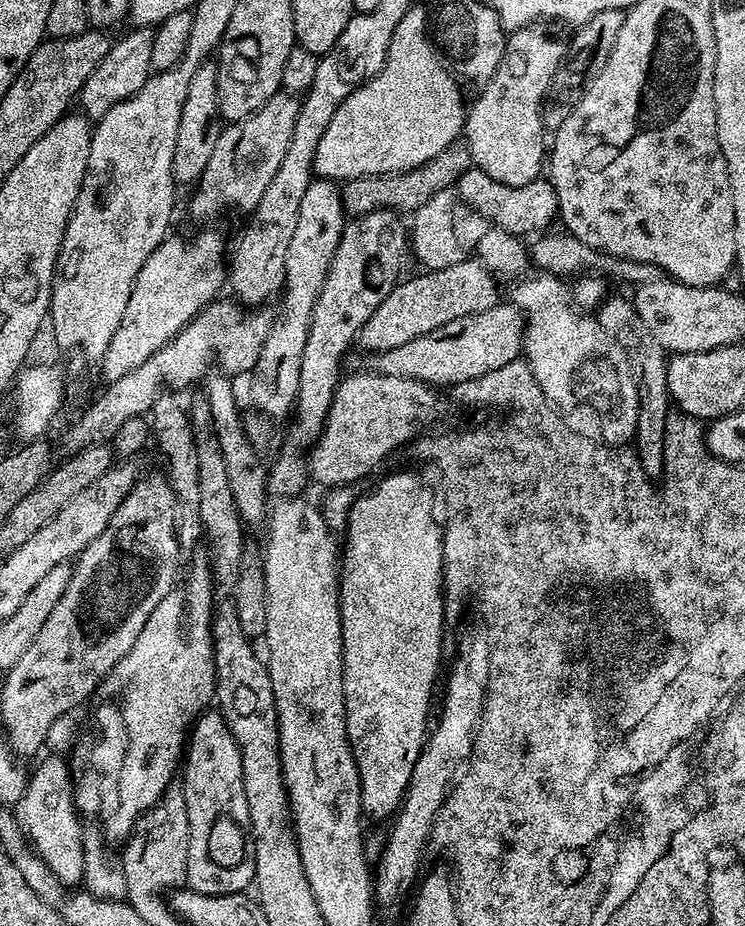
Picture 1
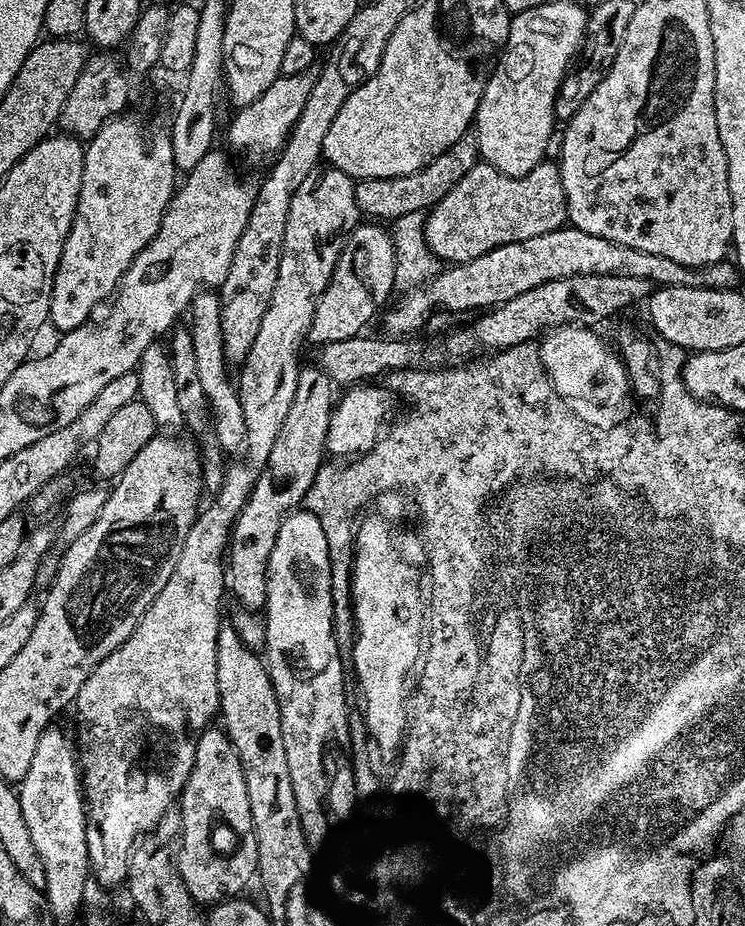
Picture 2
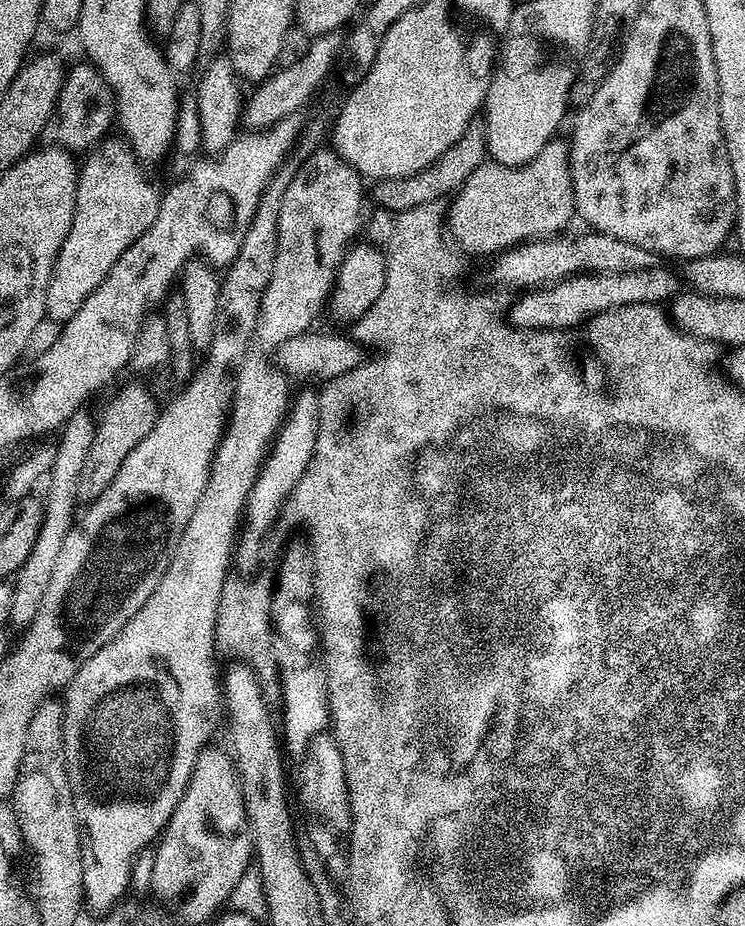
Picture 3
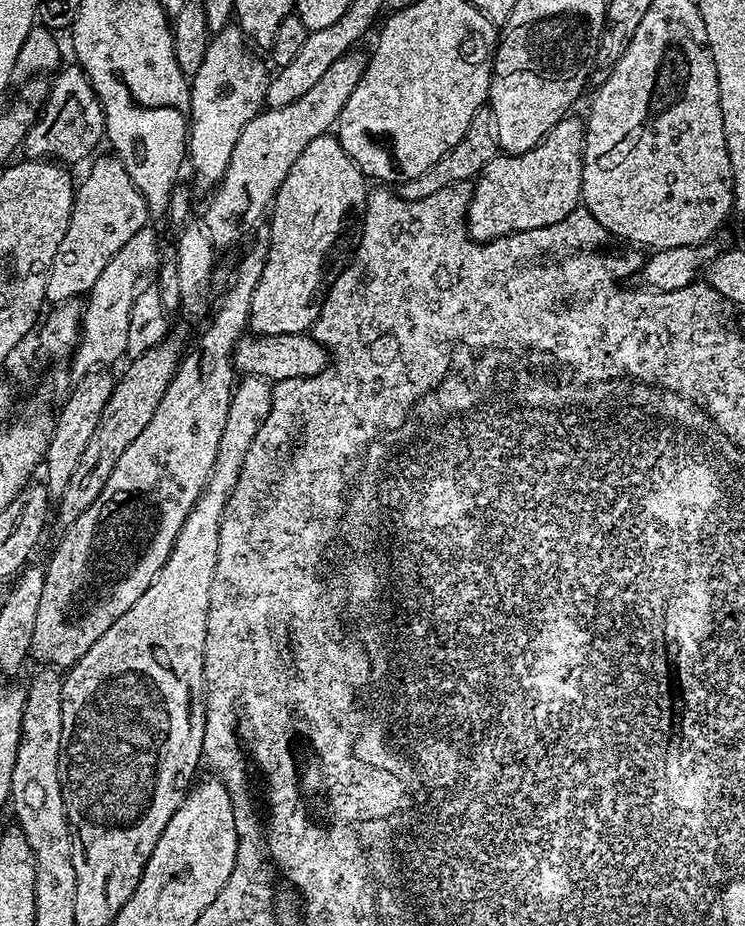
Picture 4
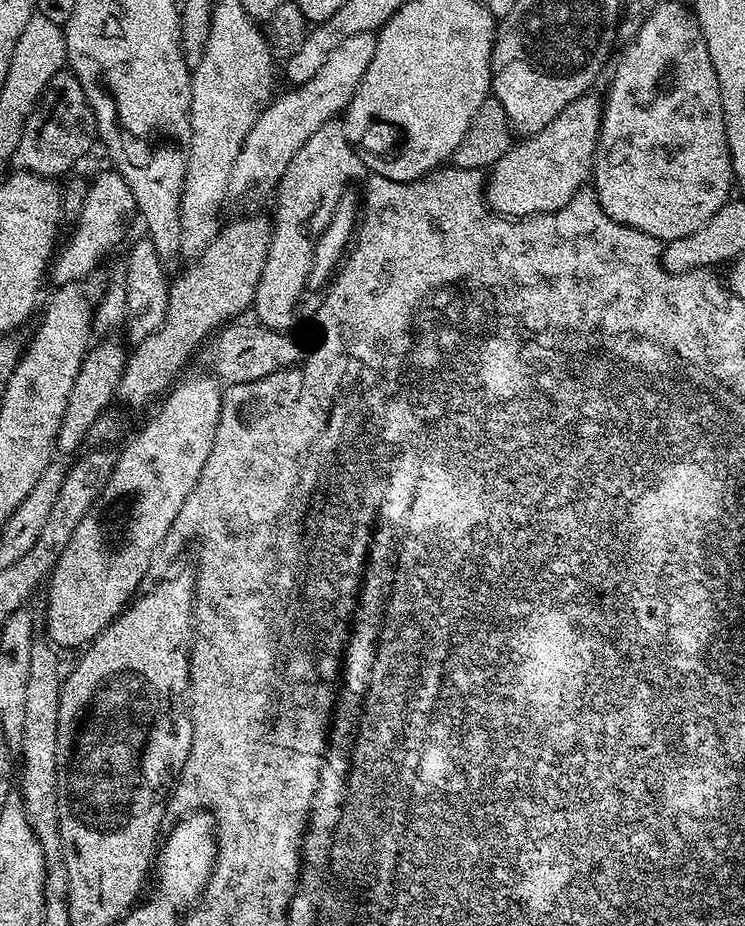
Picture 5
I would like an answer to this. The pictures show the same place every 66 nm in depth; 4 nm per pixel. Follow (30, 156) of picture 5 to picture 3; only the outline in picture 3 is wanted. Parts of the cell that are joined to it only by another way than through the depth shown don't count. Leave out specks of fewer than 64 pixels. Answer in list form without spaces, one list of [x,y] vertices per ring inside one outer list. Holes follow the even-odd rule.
[[[90,62],[76,64],[64,74],[64,85],[50,122],[44,127],[43,139],[57,148],[67,148],[73,154],[84,154],[109,135],[112,119],[118,116],[116,95],[108,87],[104,76]]]

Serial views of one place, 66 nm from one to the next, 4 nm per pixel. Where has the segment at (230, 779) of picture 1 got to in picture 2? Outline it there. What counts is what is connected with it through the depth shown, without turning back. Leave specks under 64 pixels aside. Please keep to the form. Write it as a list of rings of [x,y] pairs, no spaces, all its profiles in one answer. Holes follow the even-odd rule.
[[[209,726],[200,733],[194,750],[194,766],[190,778],[178,801],[180,813],[180,846],[176,853],[176,869],[184,879],[184,885],[197,905],[215,906],[221,900],[241,895],[248,883],[253,883],[258,872],[258,842],[254,838],[254,826],[250,818],[250,798],[246,798],[246,778],[242,774],[242,762],[232,745],[232,739],[220,726]],[[212,840],[220,840],[220,852]]]

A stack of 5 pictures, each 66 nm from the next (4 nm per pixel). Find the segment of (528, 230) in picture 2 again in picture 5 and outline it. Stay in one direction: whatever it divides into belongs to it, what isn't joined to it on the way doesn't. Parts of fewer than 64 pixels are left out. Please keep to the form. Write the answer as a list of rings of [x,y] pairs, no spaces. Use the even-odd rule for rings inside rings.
[[[585,94],[574,102],[570,102],[570,106],[566,106],[566,110],[562,110],[562,114],[558,114],[558,118],[554,118],[554,122],[546,122],[546,126],[542,126],[542,130],[538,130],[533,136],[525,136],[519,142],[513,143],[512,148],[506,150],[506,154],[502,154],[502,158],[498,158],[498,162],[492,165],[486,176],[486,199],[488,207],[496,215],[519,218],[522,216],[541,216],[543,212],[557,212],[562,210],[562,206],[566,206],[566,202],[570,202],[570,198],[574,198],[576,192],[581,191],[589,183],[592,165],[596,162],[596,143],[600,140],[600,123],[604,117],[601,97],[598,98],[592,95]]]

